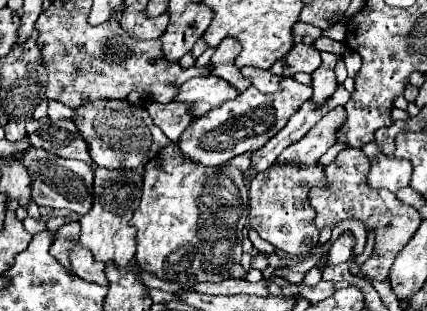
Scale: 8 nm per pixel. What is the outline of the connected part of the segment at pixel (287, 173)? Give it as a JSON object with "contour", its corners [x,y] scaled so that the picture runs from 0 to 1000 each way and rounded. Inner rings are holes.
{"contour":[[[639,531],[635,543],[602,556],[583,588],[583,723],[649,801],[672,814],[714,814],[742,788],[747,736],[738,730],[738,672],[719,646],[728,601],[756,595],[756,531]]]}

